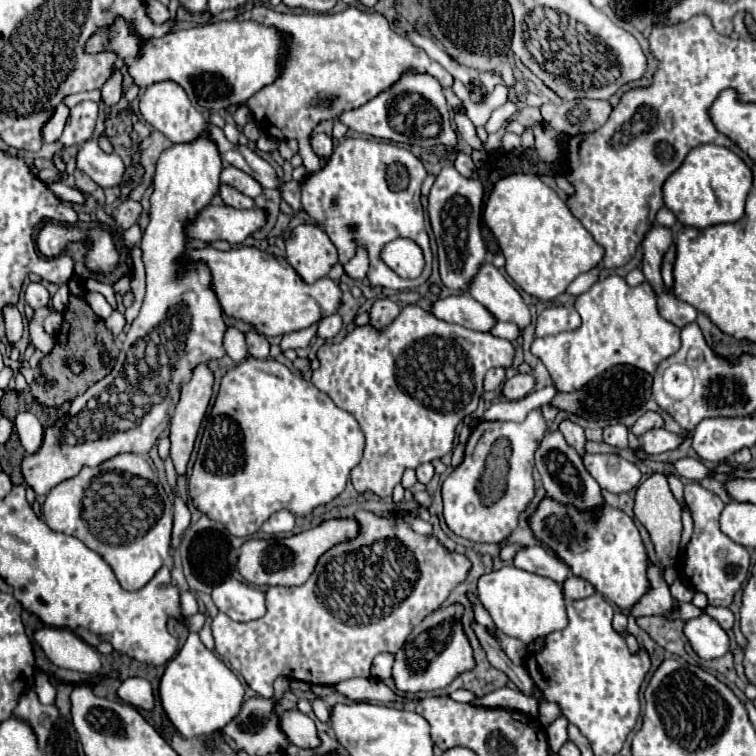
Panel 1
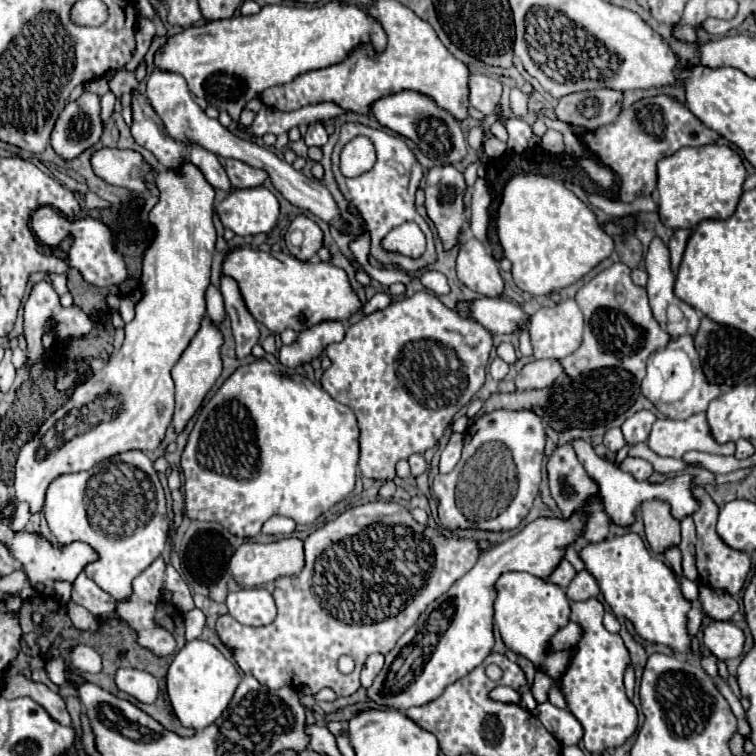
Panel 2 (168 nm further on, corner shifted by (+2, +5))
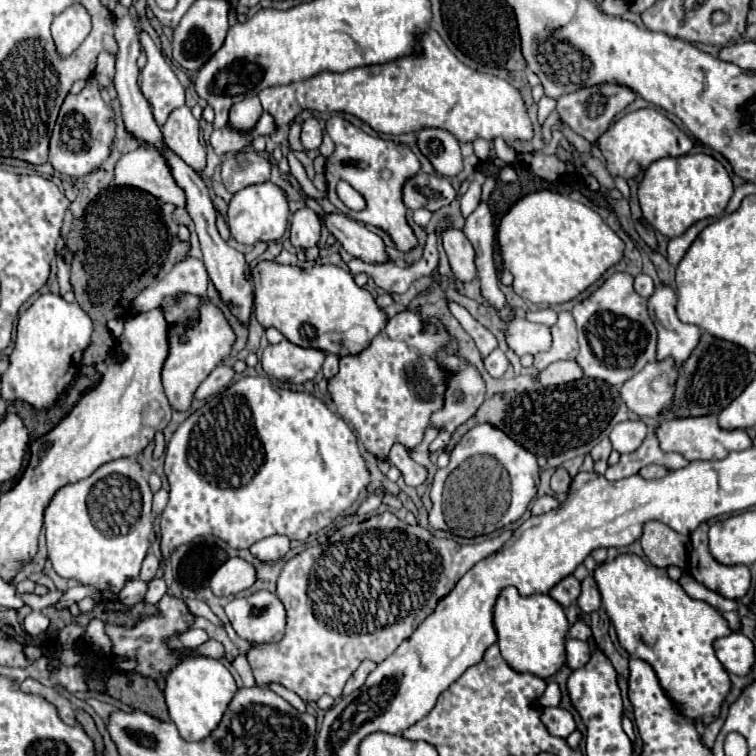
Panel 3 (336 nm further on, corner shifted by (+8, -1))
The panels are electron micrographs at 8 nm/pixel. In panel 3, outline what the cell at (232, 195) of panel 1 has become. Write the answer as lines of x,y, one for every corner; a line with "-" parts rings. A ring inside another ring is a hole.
186,105
176,107
168,115
166,123
162,125
162,135
166,145
180,155
184,163
188,163
194,171
204,169
206,151
198,139
198,121
192,117

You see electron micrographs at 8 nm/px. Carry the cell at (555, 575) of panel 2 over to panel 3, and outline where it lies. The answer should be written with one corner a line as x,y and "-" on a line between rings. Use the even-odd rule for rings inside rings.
566,577
558,585
554,585
552,591
550,591
550,597
554,601
558,601
562,607
576,603
578,595
580,595
580,581
576,577

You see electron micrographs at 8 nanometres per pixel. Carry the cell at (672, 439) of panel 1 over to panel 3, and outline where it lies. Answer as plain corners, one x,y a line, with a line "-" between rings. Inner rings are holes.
670,417
660,421
656,427
656,437
664,451
676,451
688,461
714,461
724,459
732,451
744,451
752,447
752,441
744,429
722,429
716,417

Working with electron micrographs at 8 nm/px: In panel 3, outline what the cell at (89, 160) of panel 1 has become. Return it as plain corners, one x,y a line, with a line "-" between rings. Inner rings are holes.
142,143
116,163
116,185
130,185
152,193
160,201
186,207
186,193
172,177
162,149

